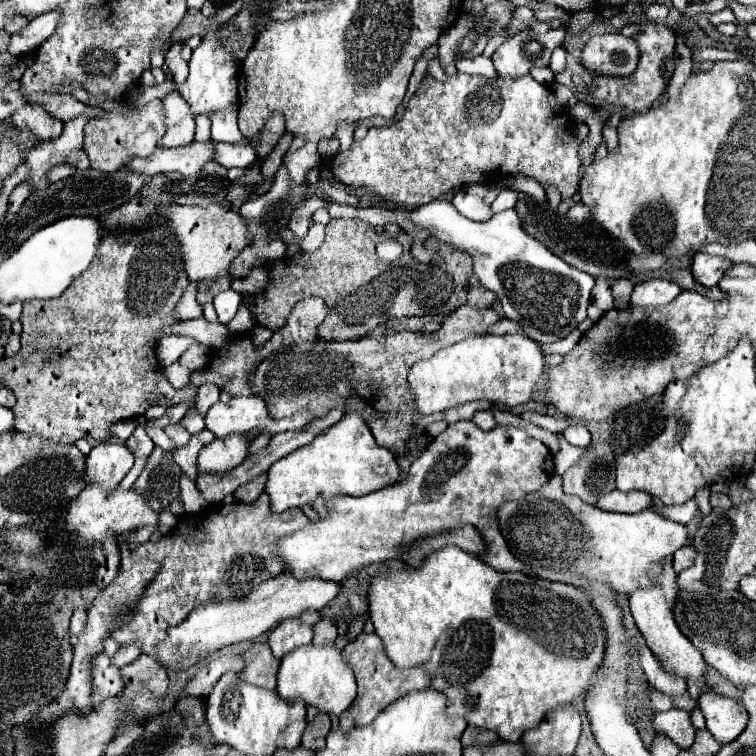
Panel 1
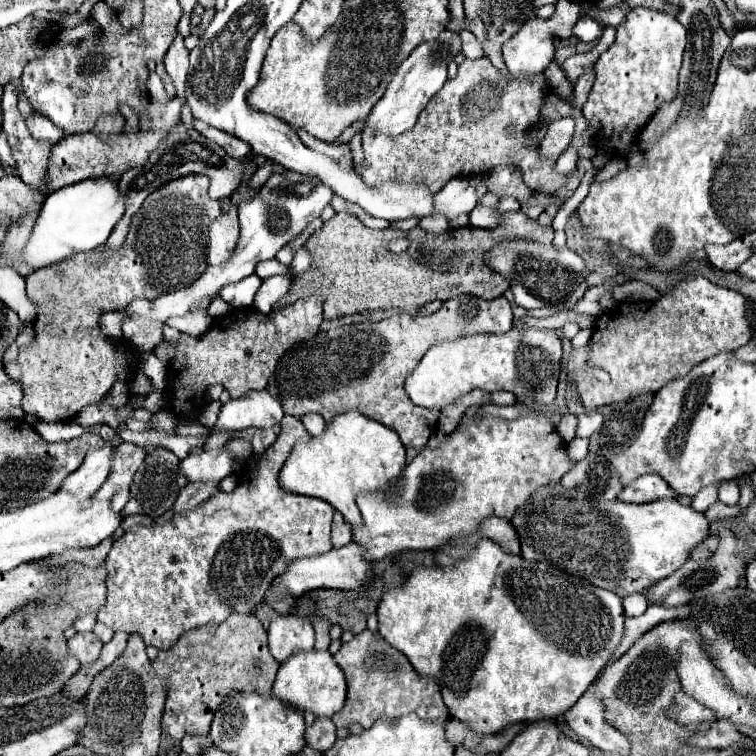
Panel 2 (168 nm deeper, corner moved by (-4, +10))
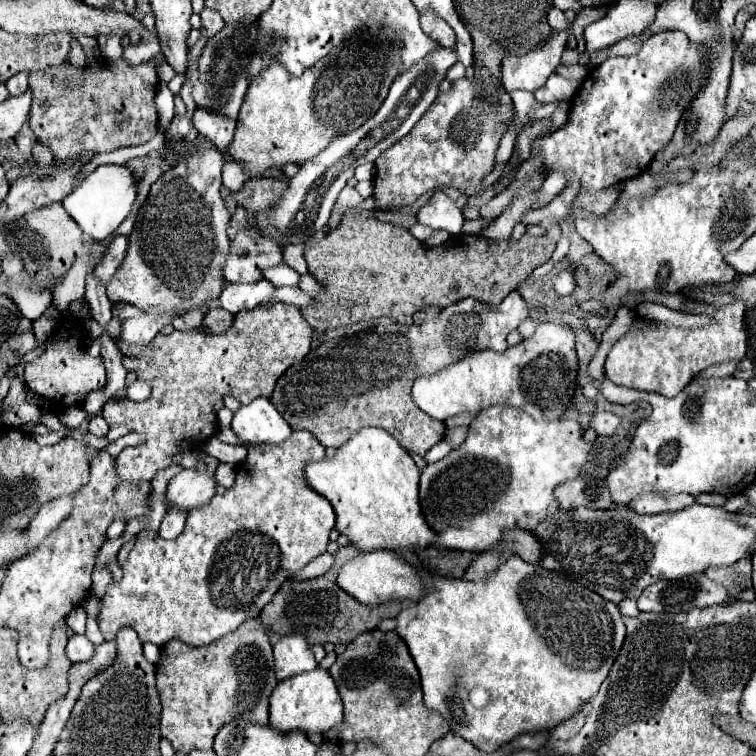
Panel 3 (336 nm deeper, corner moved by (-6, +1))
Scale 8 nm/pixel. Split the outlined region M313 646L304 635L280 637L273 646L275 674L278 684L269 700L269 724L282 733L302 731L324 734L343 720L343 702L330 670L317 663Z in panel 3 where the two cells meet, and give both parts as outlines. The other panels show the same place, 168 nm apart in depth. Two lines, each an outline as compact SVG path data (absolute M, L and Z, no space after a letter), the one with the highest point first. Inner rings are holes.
M289 634L280 637L273 646L275 674L279 681L293 675L313 671L318 667L313 646L304 635Z
M316 667L313 671L307 671L298 675L293 675L288 679L282 681L278 680L278 684L269 700L269 724L282 733L290 731L302 731L304 733L318 733L324 734L332 729L343 720L343 702L340 698L336 682L330 675L330 670Z

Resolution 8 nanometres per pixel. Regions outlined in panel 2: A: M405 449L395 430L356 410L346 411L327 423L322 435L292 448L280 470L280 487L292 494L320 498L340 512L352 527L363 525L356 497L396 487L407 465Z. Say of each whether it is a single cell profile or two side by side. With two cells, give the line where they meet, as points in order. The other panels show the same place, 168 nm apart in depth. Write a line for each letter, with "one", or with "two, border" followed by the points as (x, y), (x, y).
A: one

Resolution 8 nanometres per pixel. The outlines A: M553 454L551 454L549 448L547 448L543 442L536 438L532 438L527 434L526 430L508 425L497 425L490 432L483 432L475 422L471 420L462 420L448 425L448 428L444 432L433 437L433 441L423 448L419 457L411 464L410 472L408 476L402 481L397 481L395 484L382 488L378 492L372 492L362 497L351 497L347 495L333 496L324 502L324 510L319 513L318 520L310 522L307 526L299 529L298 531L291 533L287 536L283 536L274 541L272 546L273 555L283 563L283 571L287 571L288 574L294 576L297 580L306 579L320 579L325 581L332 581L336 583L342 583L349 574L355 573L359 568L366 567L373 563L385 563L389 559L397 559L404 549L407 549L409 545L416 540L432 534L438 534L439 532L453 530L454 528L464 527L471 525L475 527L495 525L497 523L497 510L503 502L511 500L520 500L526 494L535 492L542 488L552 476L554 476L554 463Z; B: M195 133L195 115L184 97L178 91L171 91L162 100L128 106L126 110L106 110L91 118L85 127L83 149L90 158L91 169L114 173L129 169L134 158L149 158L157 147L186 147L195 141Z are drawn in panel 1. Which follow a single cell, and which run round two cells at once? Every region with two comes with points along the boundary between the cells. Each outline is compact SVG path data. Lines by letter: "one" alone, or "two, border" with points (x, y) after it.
A: one
B: two, border (162, 100), (161, 104), (164, 110), (166, 129), (157, 140), (157, 146)

